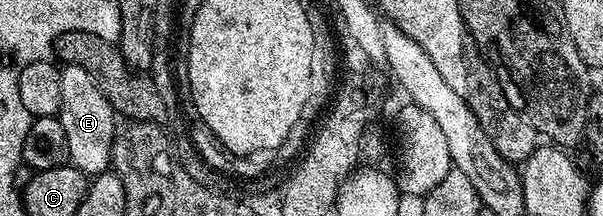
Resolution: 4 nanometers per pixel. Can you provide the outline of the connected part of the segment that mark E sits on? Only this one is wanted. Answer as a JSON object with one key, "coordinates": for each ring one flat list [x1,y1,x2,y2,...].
{"coordinates":[[78,65,64,67,60,72,62,85,62,105,59,119,62,129,66,129,66,143,70,145,70,163,89,177,103,175,112,167,112,143,116,140,118,112,112,108,112,102,98,89,98,85]]}

